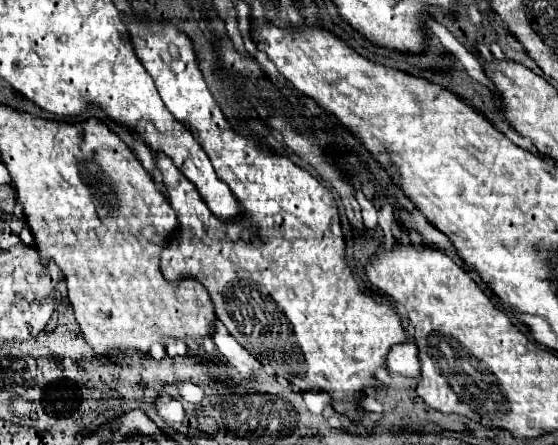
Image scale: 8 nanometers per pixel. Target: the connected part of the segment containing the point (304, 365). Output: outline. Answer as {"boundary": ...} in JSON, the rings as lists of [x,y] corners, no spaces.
{"boundary":[[[123,16],[123,22],[127,24],[135,52],[139,60],[145,60],[145,70],[155,80],[167,110],[183,126],[187,126],[187,130],[191,130],[193,138],[209,156],[217,176],[231,188],[231,192],[247,210],[247,216],[239,224],[227,224],[215,218],[201,200],[197,188],[177,170],[177,166],[165,154],[155,154],[157,168],[163,174],[163,182],[169,192],[169,204],[181,222],[181,230],[173,242],[165,244],[161,252],[163,276],[169,282],[197,278],[213,298],[219,320],[225,324],[229,334],[261,362],[267,376],[283,378],[287,382],[303,378],[305,384],[301,384],[297,390],[327,392],[331,396],[331,406],[339,414],[353,422],[361,422],[361,396],[367,388],[377,388],[377,368],[385,368],[387,352],[397,344],[405,344],[407,336],[399,316],[389,306],[369,298],[357,286],[351,266],[345,258],[345,236],[333,194],[307,170],[295,166],[289,158],[263,150],[255,146],[251,138],[239,136],[231,130],[201,76],[193,42],[173,24],[149,22],[129,16]]]}

